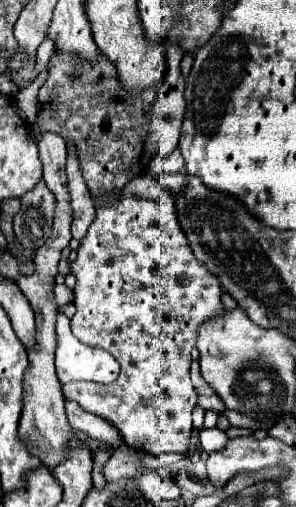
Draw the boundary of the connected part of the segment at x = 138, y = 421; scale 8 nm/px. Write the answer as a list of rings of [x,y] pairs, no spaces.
[[[113,190],[109,194],[103,194],[103,198],[109,198],[109,206],[97,206],[97,216],[95,216],[95,222],[89,226],[85,238],[81,240],[81,246],[79,246],[79,252],[77,252],[77,258],[75,262],[71,264],[71,270],[77,278],[77,284],[75,284],[75,300],[73,304],[77,306],[77,312],[75,316],[71,318],[71,332],[83,342],[83,344],[89,344],[89,346],[99,346],[99,348],[105,348],[107,352],[111,352],[115,356],[115,360],[121,364],[121,374],[117,378],[115,384],[109,384],[109,386],[97,386],[95,382],[69,382],[63,386],[63,394],[65,398],[69,400],[75,400],[81,408],[85,408],[87,412],[91,414],[97,414],[101,418],[105,418],[107,422],[111,422],[121,438],[131,446],[131,448],[137,448],[137,450],[143,450],[143,452],[151,452],[151,454],[165,454],[165,452],[181,452],[184,459],[190,459],[189,456],[189,436],[193,431],[192,411],[197,406],[197,392],[191,384],[191,378],[189,378],[189,366],[191,366],[191,350],[195,346],[195,330],[201,322],[205,322],[205,318],[211,318],[215,314],[221,314],[225,312],[223,304],[221,304],[221,286],[217,282],[217,278],[213,278],[203,266],[201,262],[197,262],[193,258],[193,252],[187,244],[187,238],[185,234],[181,234],[181,228],[179,228],[179,222],[177,222],[177,216],[175,216],[175,204],[173,204],[173,196],[163,192],[163,196],[159,196],[157,200],[139,200],[139,198],[121,198],[119,196],[121,192],[119,190]]]

